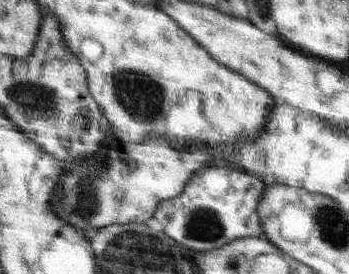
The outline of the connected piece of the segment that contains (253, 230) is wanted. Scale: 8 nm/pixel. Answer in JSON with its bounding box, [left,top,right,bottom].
[153,166,268,253]

